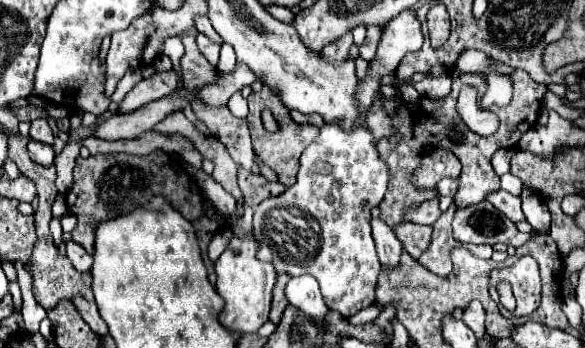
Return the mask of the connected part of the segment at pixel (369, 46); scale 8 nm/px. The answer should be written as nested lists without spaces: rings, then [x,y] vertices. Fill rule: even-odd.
[[[369,26],[367,28],[367,38],[365,42],[359,46],[359,56],[363,60],[375,60],[375,52],[379,46],[379,36],[383,34],[383,26]]]

